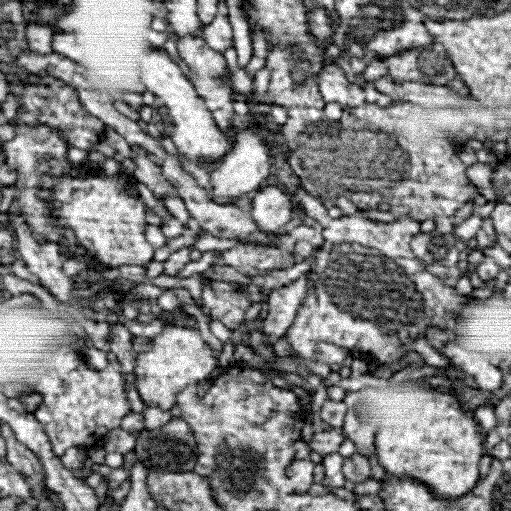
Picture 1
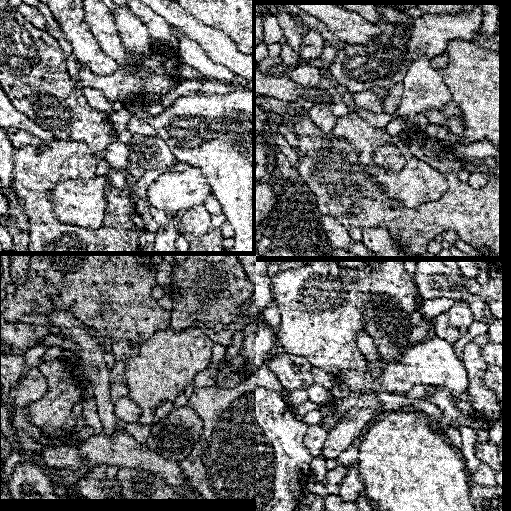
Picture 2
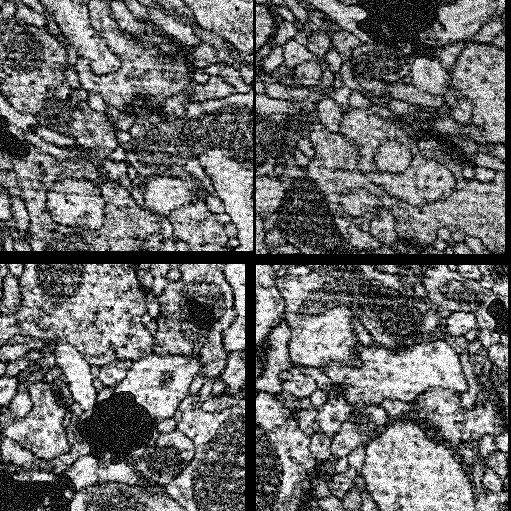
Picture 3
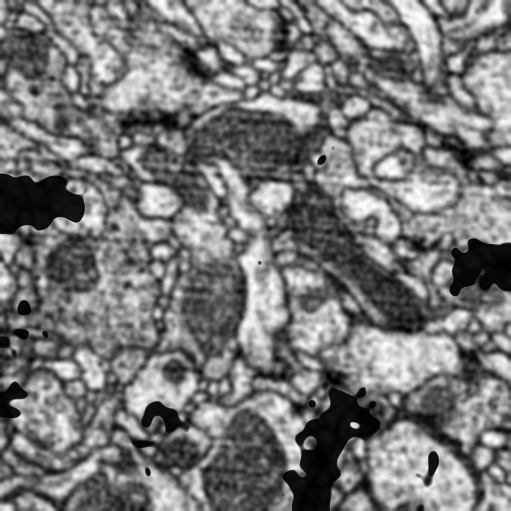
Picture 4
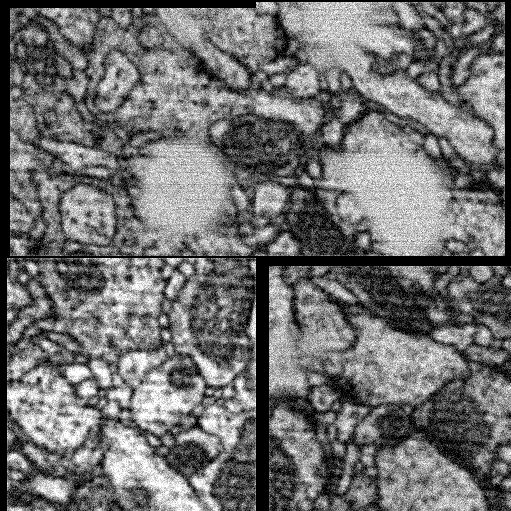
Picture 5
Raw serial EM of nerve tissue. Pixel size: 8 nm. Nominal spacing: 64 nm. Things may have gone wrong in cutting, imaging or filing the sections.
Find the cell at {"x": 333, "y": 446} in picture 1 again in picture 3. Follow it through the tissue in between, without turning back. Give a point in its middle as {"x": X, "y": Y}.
{"x": 363, "y": 425}

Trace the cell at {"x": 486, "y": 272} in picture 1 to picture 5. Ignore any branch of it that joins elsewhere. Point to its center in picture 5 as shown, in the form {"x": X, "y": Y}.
{"x": 462, "y": 338}

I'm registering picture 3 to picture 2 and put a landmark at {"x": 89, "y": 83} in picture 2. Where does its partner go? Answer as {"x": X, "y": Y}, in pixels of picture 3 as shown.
{"x": 90, "y": 83}

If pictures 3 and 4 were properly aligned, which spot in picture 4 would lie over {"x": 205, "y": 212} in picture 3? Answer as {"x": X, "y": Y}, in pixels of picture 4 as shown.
{"x": 208, "y": 217}

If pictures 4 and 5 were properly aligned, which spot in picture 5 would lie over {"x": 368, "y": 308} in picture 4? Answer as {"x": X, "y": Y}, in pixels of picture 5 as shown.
{"x": 381, "y": 318}

